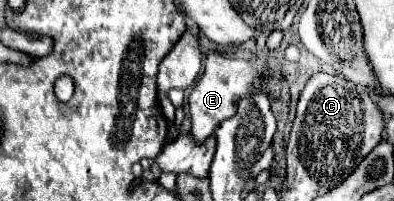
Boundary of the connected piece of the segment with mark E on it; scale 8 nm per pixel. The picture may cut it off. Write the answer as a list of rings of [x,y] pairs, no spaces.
[[[272,51],[258,53],[250,61],[228,59],[228,57],[222,57],[218,53],[208,53],[206,65],[204,65],[204,75],[196,83],[196,87],[192,89],[190,99],[188,99],[190,117],[192,117],[190,135],[194,137],[194,143],[202,145],[224,119],[232,117],[236,113],[236,101],[240,97],[244,97],[250,87],[252,89],[260,89],[262,87],[264,91],[268,91],[270,97],[278,97],[280,81],[282,81],[280,65],[278,65],[278,59],[276,59],[276,55]]]

